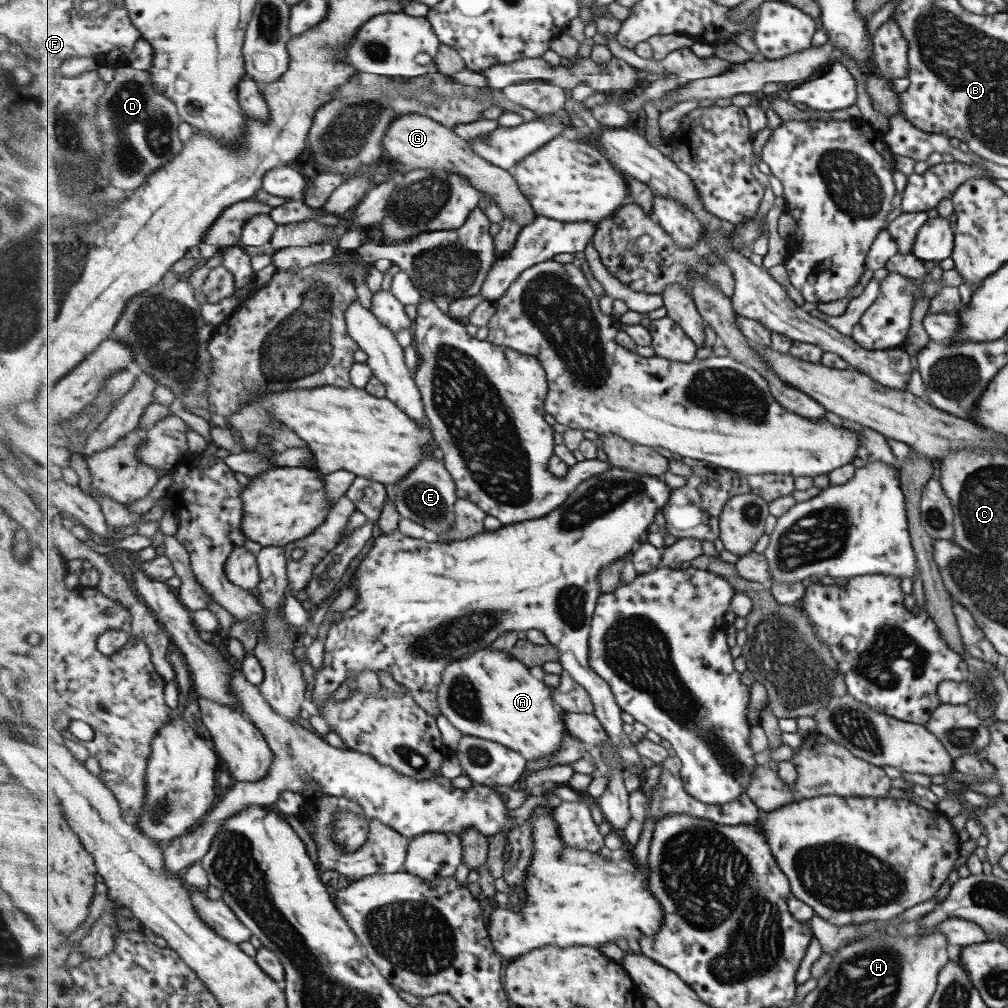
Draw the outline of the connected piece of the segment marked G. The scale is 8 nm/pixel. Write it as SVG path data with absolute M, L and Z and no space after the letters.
M403 114L388 127L388 135L383 142L384 150L393 163L410 170L441 169L448 174L465 175L477 189L481 190L481 194L489 193L494 196L494 200L499 204L506 218L519 222L523 228L535 221L537 214L513 176L512 170L505 170L489 162L488 159L481 158L472 150L469 142L428 115Z

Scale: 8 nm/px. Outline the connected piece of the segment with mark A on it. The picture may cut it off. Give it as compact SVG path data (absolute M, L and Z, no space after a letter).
M485 648L451 662L444 672L444 680L439 690L441 712L462 734L487 738L521 752L528 762L543 761L559 754L561 742L566 737L564 715L553 698L553 689L545 682L537 680L528 666L515 658L512 652Z

